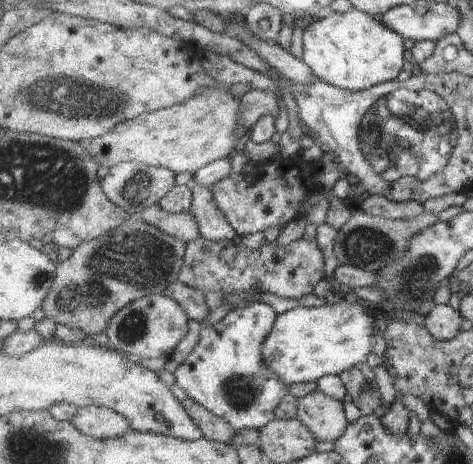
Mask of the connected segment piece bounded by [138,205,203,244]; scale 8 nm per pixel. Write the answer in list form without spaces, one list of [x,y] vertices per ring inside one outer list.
[[[154,205],[145,208],[138,218],[187,244],[203,237],[191,213],[169,213],[160,205]]]

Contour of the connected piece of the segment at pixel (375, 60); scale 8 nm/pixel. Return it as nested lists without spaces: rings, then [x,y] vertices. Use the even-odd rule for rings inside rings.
[[[357,8],[345,13],[326,13],[304,30],[301,58],[314,74],[329,85],[363,91],[395,81],[405,68],[405,40],[383,24],[379,16]]]

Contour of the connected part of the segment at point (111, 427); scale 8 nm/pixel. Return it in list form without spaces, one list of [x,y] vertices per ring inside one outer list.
[[[81,407],[74,420],[77,429],[97,439],[124,436],[131,428],[130,421],[121,413],[106,407]]]

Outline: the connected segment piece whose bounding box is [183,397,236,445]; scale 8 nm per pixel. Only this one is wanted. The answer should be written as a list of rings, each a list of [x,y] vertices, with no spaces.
[[[188,397],[183,404],[191,419],[201,428],[204,439],[232,445],[236,429],[227,420],[219,418],[193,398]]]

